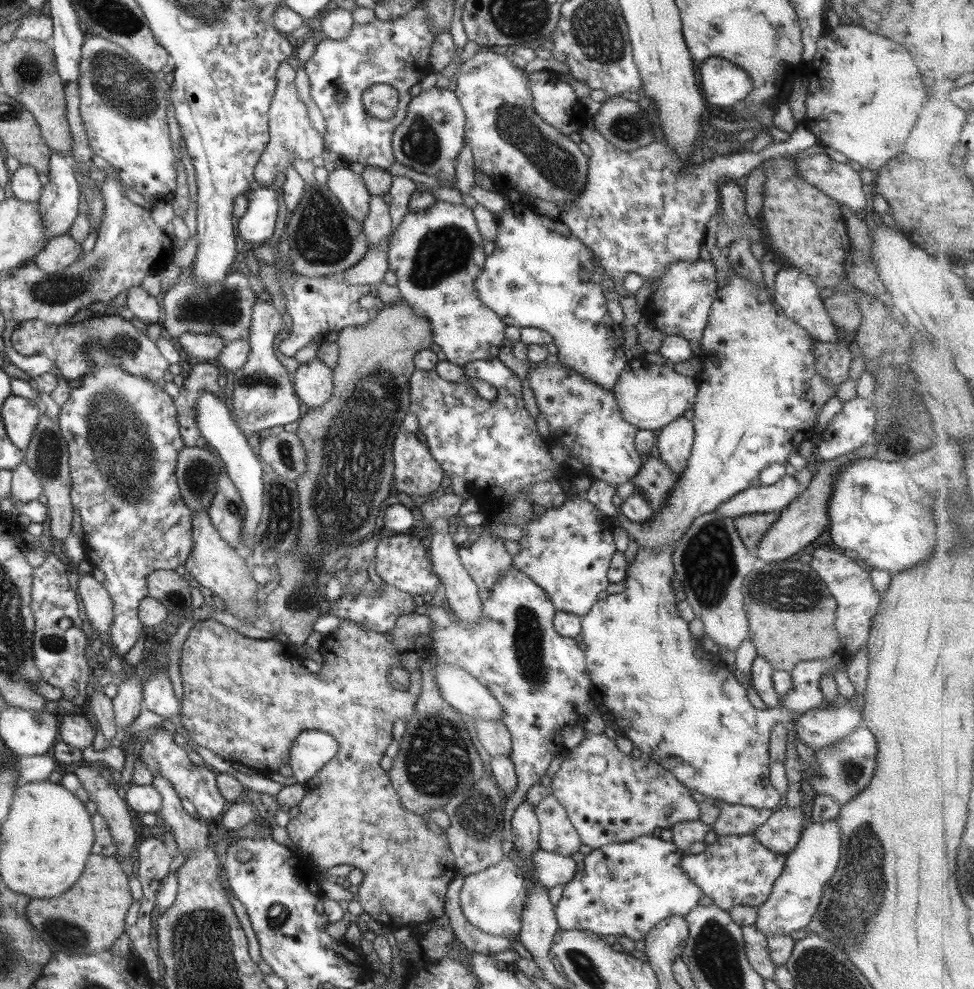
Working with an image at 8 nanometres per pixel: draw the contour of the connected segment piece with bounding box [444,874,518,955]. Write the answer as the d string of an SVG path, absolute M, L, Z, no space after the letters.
M456 874L448 884L444 900L444 914L448 918L448 924L451 925L452 934L457 943L470 954L490 955L492 952L503 952L511 949L509 944L512 941L518 942L516 938L503 938L502 936L485 934L471 926L463 916L458 899L463 881L464 877Z

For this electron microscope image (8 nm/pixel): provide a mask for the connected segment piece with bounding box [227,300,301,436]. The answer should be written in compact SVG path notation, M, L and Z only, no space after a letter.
M270 301L254 302L246 340L250 348L248 357L239 370L228 374L229 387L227 390L233 402L234 423L246 436L265 428L295 422L299 418L301 403L294 395L291 376L287 375L287 371L273 353L278 341L276 334L283 333L285 330L282 328L286 328L285 325L284 315L279 313Z

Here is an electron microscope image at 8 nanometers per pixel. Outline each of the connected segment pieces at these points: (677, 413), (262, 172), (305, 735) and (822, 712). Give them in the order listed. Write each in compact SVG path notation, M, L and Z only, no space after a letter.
M632 358L619 373L611 392L623 419L638 430L653 431L664 428L676 418L683 417L683 412L695 404L696 389L694 377L675 373L668 363L657 365Z
M286 61L282 62L276 70L277 84L268 108L268 142L261 157L253 169L253 180L256 183L270 185L277 174L283 169L291 167L295 159L311 160L313 157L321 157L324 150L322 134L319 134L311 121L307 118L305 104L299 100L297 87L294 83L296 70Z
M319 730L301 732L291 745L288 766L294 782L305 784L339 750L338 742Z
M859 698L839 708L821 706L811 709L796 718L795 735L815 752L834 745L834 742L847 737L851 730L862 726L861 713Z

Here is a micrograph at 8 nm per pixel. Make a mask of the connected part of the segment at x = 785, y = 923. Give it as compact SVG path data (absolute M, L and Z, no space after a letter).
M833 819L823 823L807 821L794 849L785 856L783 870L775 879L767 900L758 906L753 926L767 935L788 935L805 928L821 900L823 884L834 874L843 844L839 842L839 829Z

